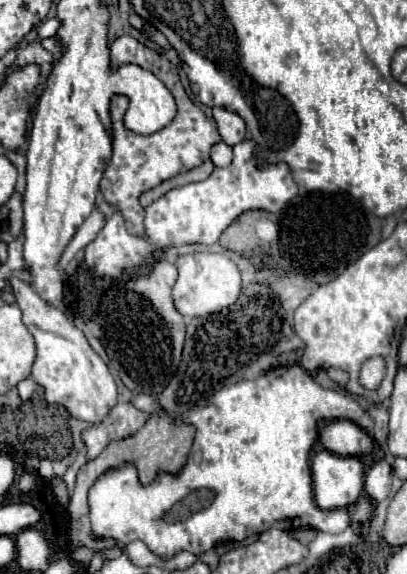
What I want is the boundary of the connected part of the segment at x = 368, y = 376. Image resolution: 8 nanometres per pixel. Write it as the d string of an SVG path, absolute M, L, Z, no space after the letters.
M370 358L364 366L362 366L362 384L366 384L366 388L378 388L382 376L384 376L384 364L382 358Z

